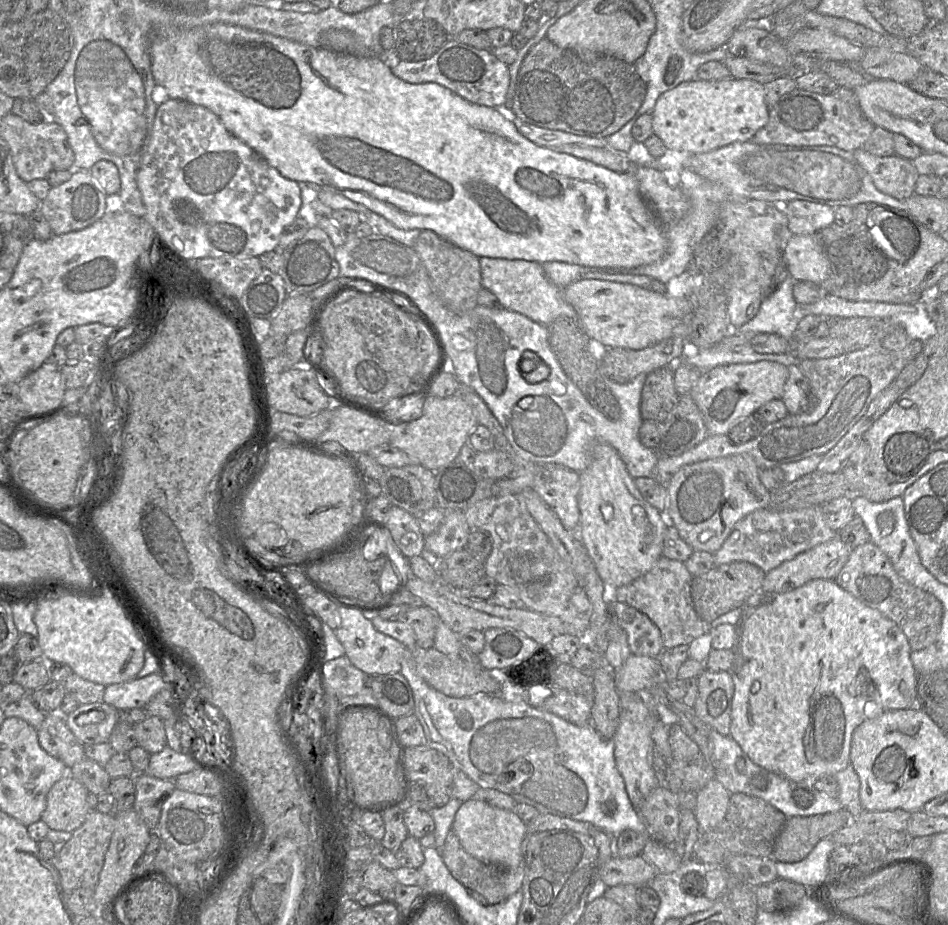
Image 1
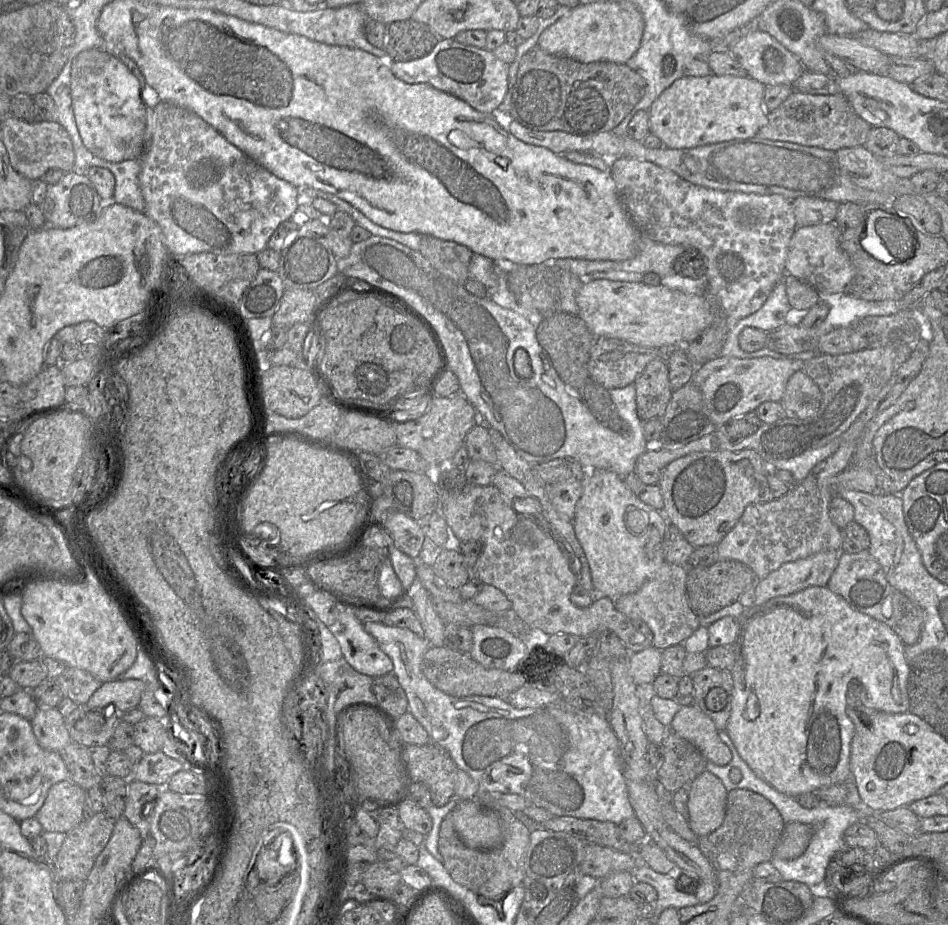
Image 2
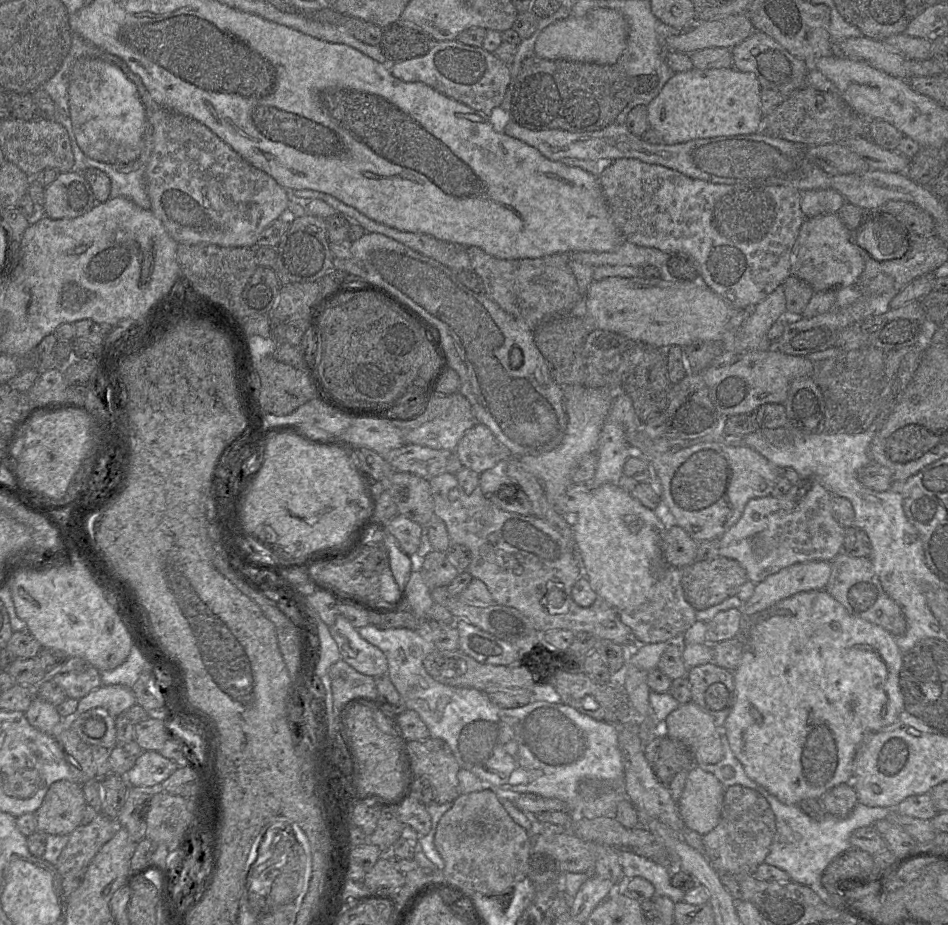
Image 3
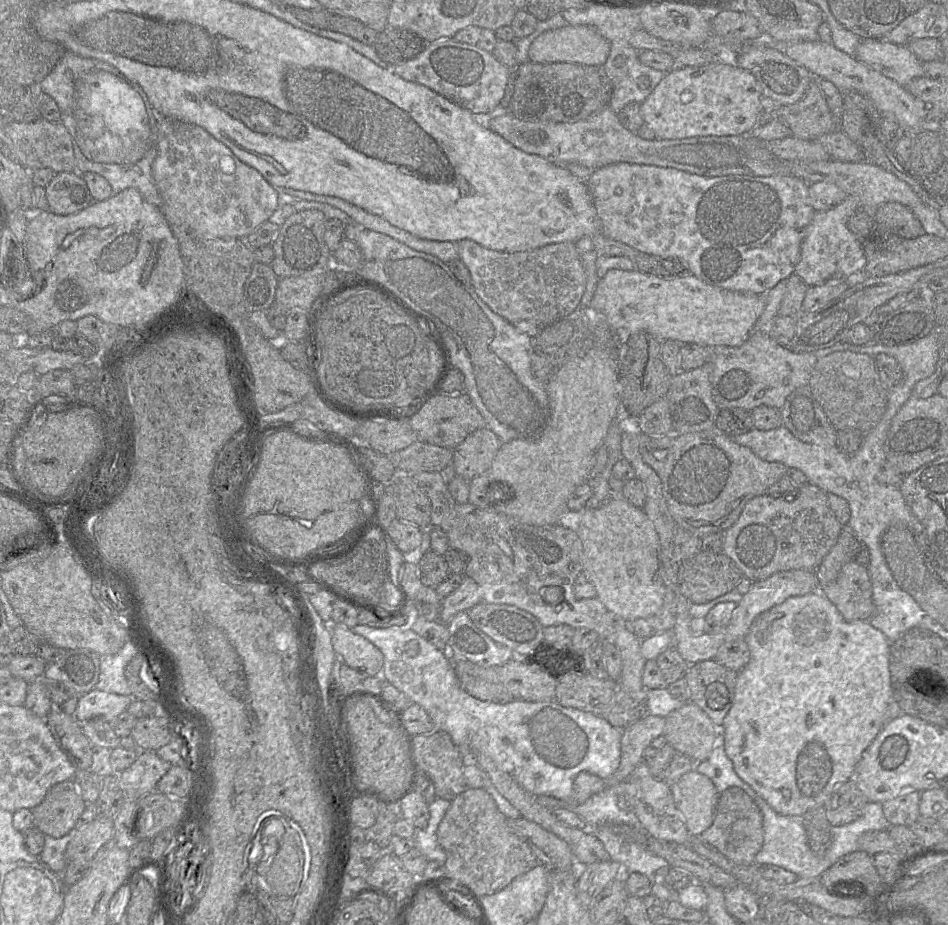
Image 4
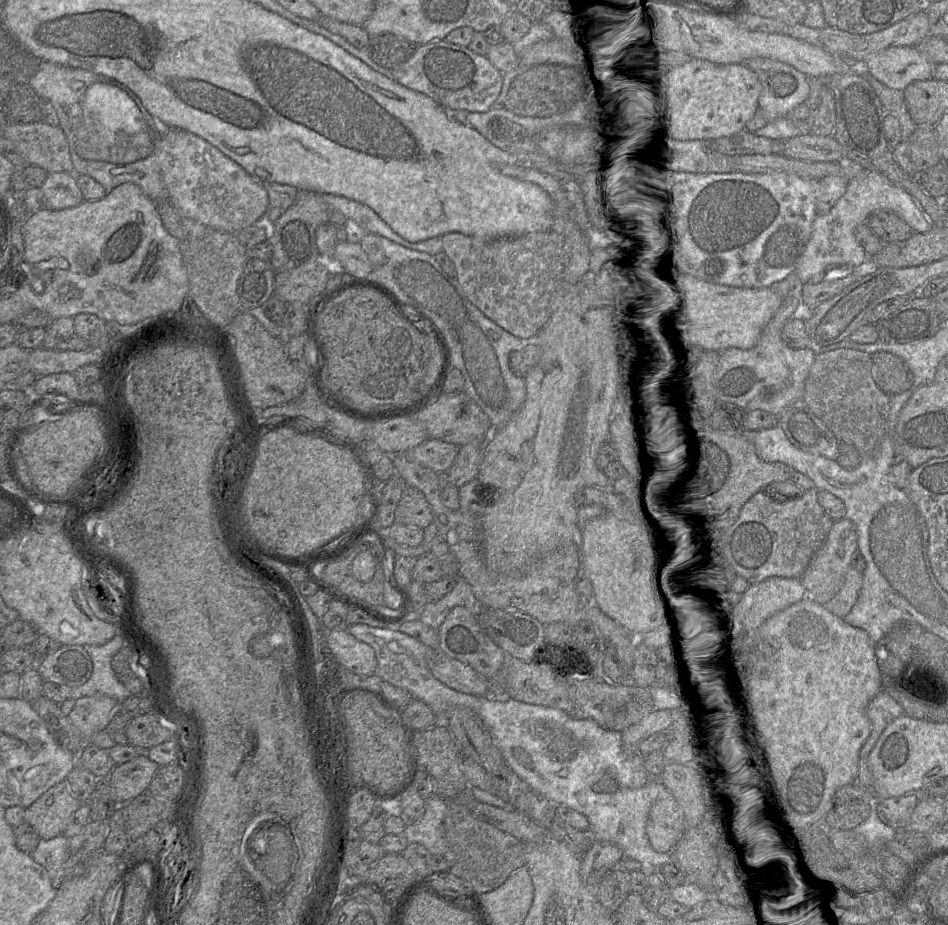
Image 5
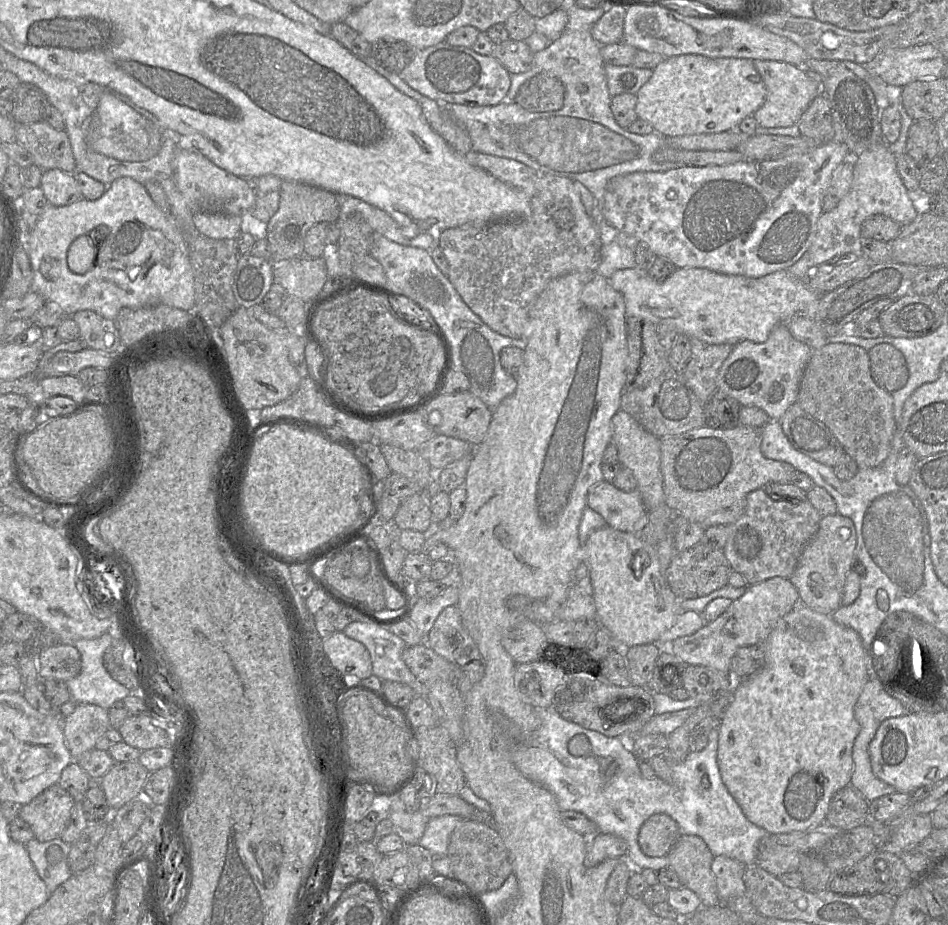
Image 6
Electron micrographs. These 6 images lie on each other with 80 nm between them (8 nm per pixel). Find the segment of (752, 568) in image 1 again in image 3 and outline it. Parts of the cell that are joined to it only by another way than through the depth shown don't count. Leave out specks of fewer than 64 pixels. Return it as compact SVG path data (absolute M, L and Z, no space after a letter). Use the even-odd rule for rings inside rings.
M719 556L681 568L684 596L694 610L705 610L737 595L748 576L736 560Z

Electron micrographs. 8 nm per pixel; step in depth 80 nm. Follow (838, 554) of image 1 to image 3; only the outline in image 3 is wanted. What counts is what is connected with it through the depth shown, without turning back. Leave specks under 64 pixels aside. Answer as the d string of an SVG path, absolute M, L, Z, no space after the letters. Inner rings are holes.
M809 561L783 568L755 585L753 595L743 603L741 612L743 616L752 615L799 592L823 590L828 583L830 574L831 561Z

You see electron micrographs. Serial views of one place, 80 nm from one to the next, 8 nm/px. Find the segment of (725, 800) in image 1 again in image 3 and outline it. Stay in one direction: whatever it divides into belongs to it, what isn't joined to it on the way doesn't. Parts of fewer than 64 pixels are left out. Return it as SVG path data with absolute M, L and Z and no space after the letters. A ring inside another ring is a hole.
M695 765L677 802L685 826L700 835L712 831L719 822L724 791L716 776Z

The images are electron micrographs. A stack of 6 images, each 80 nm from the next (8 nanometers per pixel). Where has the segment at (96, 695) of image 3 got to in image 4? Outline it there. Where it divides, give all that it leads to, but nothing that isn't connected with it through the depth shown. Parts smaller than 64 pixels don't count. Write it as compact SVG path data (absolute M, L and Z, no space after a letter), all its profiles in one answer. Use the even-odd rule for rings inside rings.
M93 689L78 697L73 717L78 722L91 718L103 718L112 724L122 712L127 710L132 700L131 696Z

